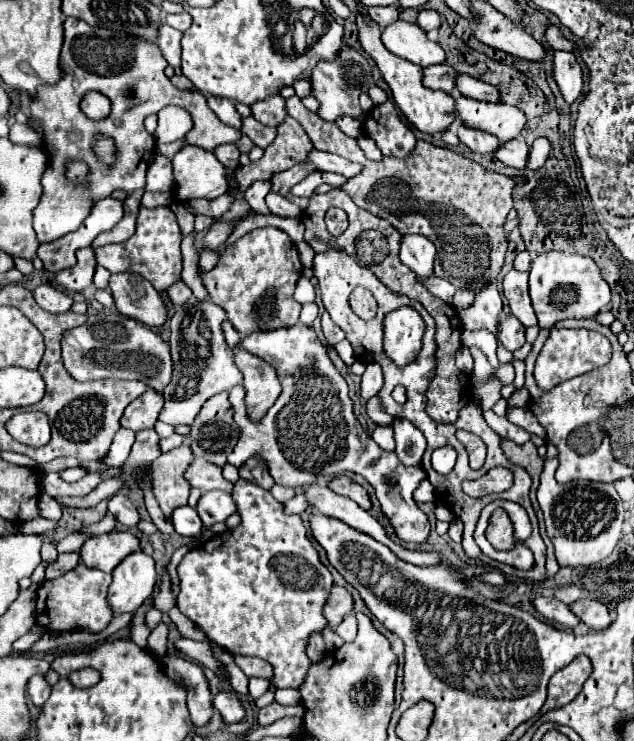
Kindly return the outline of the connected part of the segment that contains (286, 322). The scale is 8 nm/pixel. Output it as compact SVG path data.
M262 227L246 233L228 247L216 267L202 279L210 301L226 311L234 329L240 335L250 335L252 331L274 331L296 325L302 305L296 303L292 295L300 271L298 249L290 237L276 227Z

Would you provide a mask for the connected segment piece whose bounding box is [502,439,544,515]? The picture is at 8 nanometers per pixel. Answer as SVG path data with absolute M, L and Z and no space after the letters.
M502 439L502 449L506 453L506 457L512 461L512 463L520 463L532 477L532 491L530 491L530 499L532 499L532 505L536 509L536 513L540 515L540 509L538 509L538 501L536 501L536 487L538 487L538 475L542 471L542 465L544 461L540 459L538 455L538 449L532 441L528 441L523 445L516 445L512 441L506 441Z

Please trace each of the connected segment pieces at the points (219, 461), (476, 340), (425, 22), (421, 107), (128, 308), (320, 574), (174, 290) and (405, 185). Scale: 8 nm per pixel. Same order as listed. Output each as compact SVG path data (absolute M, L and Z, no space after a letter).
M228 391L214 395L204 403L200 415L192 423L192 451L206 461L224 467L228 453L240 437L240 427L234 421L234 411L228 401Z
M466 331L466 333L462 335L462 343L464 343L466 347L476 345L476 347L484 349L484 353L486 353L490 365L498 367L498 359L496 359L498 341L496 341L496 337L494 337L490 331Z
M422 9L422 11L418 13L418 25L420 25L424 31L438 29L440 23L442 23L440 15L438 15L436 11L432 11L432 9Z
M356 17L358 27L360 27L360 43L364 47L364 51L376 61L384 81L388 83L388 87L392 89L392 97L394 103L398 105L398 109L402 111L402 115L422 133L428 135L440 135L444 131L448 131L448 127L454 123L456 119L456 107L454 107L454 99L444 93L444 91L434 91L434 89L426 89L422 85L422 67L416 67L404 59L398 59L396 55L392 55L384 43L380 43L380 33L382 29L364 17Z
M118 273L110 277L110 291L122 315L138 319L148 327L162 327L168 319L160 293L140 275Z
M238 479L232 497L242 517L240 525L222 535L214 535L184 555L178 565L180 593L176 607L192 619L210 641L218 643L232 655L252 655L268 661L274 669L270 679L274 687L298 689L312 663L306 657L308 635L326 627L322 607L332 589L332 575L322 565L314 545L308 541L307 528L300 515L284 513L282 503L274 501L270 491Z
M180 281L180 283L172 285L172 287L168 287L168 295L170 295L172 305L180 307L180 305L184 305L192 297L192 291L188 291L188 285L184 281Z
M296 95L286 101L286 113L304 127L318 151L334 153L364 165L364 171L350 179L344 191L358 207L390 221L400 233L420 233L428 237L438 249L434 275L448 279L456 289L472 291L496 279L508 249L502 227L512 209L512 187L522 183L524 177L512 179L486 171L472 159L426 141L418 141L408 159L384 157L380 163L374 163L364 157L356 139L344 135L336 123L318 119L318 115L308 111Z

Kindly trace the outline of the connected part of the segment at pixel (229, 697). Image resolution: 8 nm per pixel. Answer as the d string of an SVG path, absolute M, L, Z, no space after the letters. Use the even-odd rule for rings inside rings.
M218 693L212 699L212 705L222 715L224 723L236 723L244 717L244 707L236 693Z

